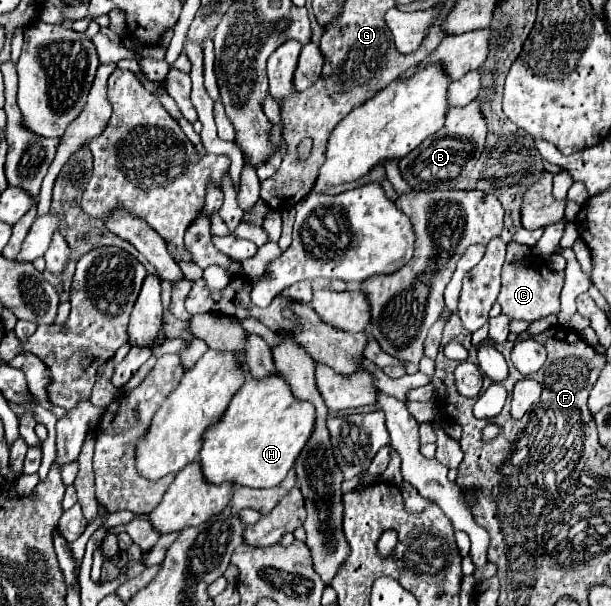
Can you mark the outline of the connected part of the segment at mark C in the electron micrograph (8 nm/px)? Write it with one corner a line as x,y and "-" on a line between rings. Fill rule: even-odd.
529,255
515,263
505,263
503,273
501,273
503,283
501,283
501,293
497,297
497,303
501,305
503,313
511,319
535,321
535,319
551,315
551,313
557,315
563,279
565,279
565,271
549,269
549,265
537,255

